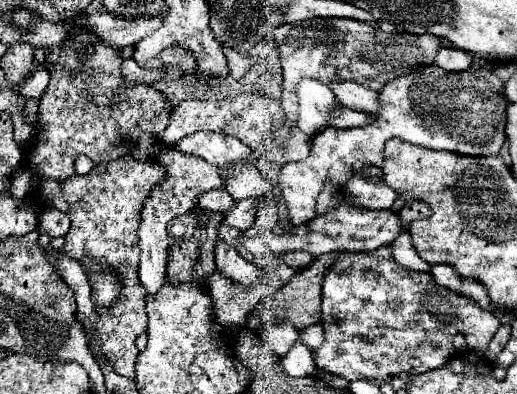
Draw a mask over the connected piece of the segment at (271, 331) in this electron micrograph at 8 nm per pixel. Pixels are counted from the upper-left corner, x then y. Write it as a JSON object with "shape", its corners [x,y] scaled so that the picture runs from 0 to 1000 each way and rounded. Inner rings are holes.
{"shape":[[[557,817],[530,822],[530,827],[499,827],[499,843],[507,858],[507,873],[515,873],[538,904],[549,904],[561,888],[565,868],[573,868],[576,858],[576,843],[565,838],[565,822]]]}

